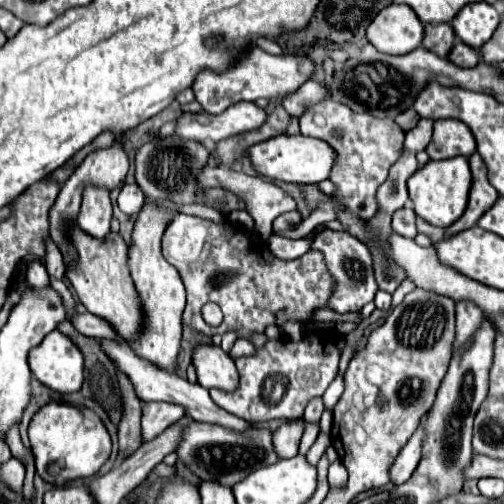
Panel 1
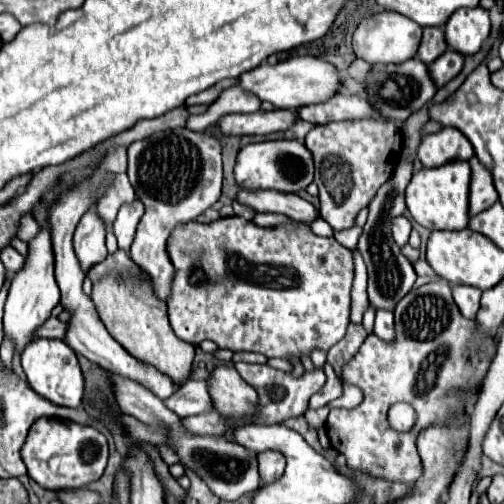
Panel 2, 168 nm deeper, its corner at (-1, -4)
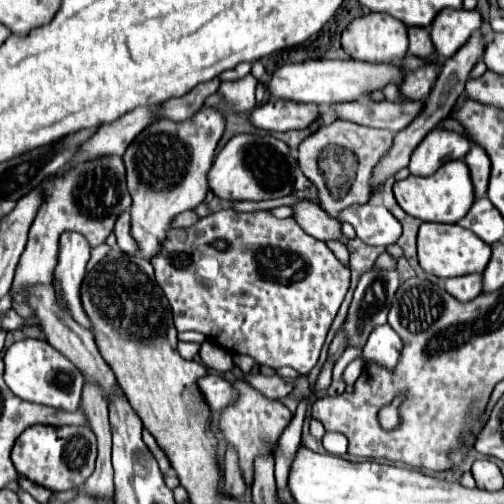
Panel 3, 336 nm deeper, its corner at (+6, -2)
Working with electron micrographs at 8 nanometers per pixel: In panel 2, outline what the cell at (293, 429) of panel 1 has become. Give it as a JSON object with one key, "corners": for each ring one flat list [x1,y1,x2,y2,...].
{"corners":[[266,450,266,452,258,454,258,466,260,466,262,482,274,482,276,478,280,478,280,474,284,474,286,460,280,452]]}

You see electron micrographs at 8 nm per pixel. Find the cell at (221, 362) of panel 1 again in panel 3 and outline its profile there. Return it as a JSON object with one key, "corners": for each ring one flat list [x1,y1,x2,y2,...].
{"corners":[[231,380,231,386,237,390,237,398,227,408,221,410,217,426,219,426,219,432,223,434,225,442,239,456,239,468,241,468,245,484,251,484,253,482,253,460,255,460,255,456,271,452,269,444,279,440,283,428,291,420,291,412,277,400,265,400,265,396,257,394,257,390,251,388,249,384,245,384,243,380]]}

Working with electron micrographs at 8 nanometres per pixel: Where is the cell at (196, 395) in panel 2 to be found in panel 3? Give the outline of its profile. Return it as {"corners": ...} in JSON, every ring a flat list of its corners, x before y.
{"corners":[[217,374,203,376,197,380,197,386,211,412,219,412,225,404,229,404,229,400,233,400,233,388,229,388,229,382]]}

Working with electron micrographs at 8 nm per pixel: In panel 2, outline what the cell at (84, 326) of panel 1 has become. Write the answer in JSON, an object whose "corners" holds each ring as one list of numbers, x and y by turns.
{"corners":[[50,318,42,328,40,328,40,334,36,334,36,338,40,336,46,336,46,338,62,338,64,336,64,330,66,328,66,322,60,322,58,318]]}

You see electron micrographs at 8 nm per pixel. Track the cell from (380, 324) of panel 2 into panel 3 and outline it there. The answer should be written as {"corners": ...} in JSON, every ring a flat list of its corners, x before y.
{"corners":[[381,324,375,326,367,344,363,346,363,356,367,360,379,362,387,368,393,368,393,364,397,364,397,356,401,352,401,338,393,332,393,328,389,324]]}

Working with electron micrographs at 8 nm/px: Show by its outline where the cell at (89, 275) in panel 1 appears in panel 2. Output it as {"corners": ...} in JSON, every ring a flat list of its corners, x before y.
{"corners":[[116,250,104,262,92,266,88,278,92,280,90,298,96,304,98,316,104,322,106,330,112,334,112,338,116,338,116,342,120,342,124,350,128,350,134,358,156,366,156,370,168,374,168,378,172,378,176,386,182,386,192,372,194,346,180,340,172,332,166,302,156,296,148,274,144,274,124,250]]}

